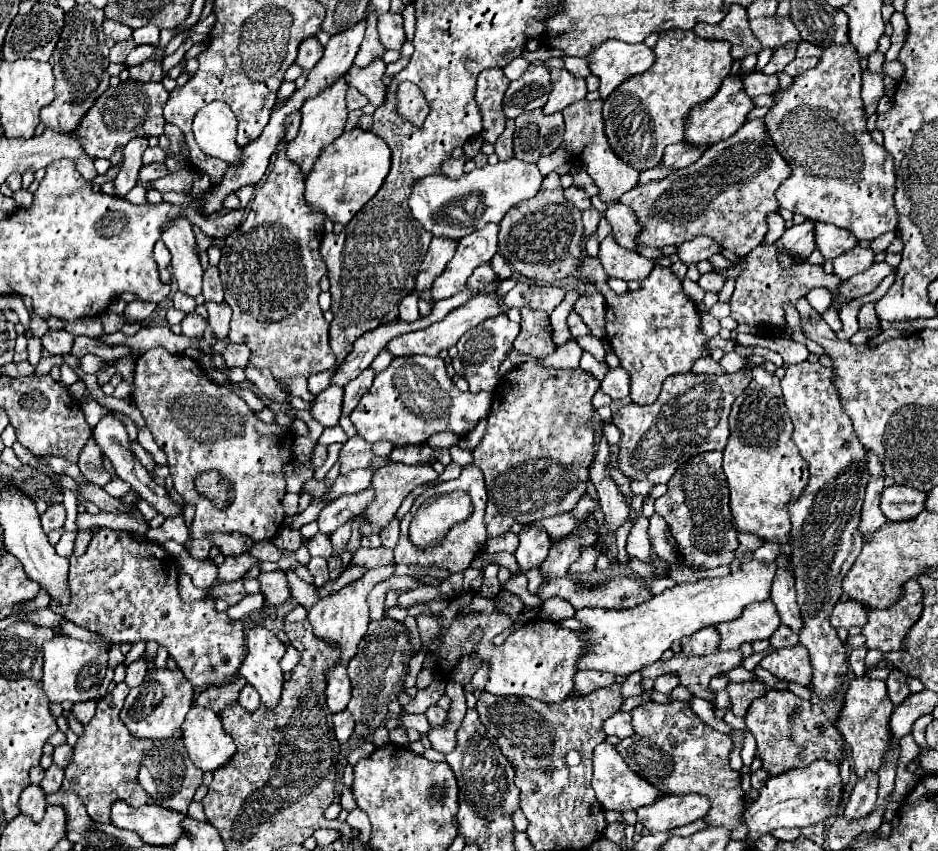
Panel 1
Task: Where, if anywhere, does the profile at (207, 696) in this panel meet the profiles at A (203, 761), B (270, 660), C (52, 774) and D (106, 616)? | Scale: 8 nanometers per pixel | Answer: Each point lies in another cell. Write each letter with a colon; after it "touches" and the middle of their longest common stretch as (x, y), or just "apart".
A: touches (208, 707)
B: touches (242, 677)
C: apart
D: touches (219, 684)

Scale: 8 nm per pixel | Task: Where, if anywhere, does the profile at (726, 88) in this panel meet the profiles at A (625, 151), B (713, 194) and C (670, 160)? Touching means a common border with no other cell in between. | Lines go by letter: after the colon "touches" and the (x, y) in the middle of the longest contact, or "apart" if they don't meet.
A: touches (696, 104)
B: touches (729, 137)
C: touches (694, 146)

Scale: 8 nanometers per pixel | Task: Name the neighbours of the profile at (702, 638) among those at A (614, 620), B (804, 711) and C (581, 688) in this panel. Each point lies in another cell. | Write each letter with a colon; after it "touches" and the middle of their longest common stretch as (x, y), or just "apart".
A: touches (696, 630)
B: apart
C: apart

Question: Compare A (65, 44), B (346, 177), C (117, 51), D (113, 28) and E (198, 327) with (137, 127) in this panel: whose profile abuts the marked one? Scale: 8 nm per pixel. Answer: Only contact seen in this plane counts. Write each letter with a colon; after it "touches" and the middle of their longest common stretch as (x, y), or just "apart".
A: touches (90, 108)
B: apart
C: apart
D: apart
E: apart

